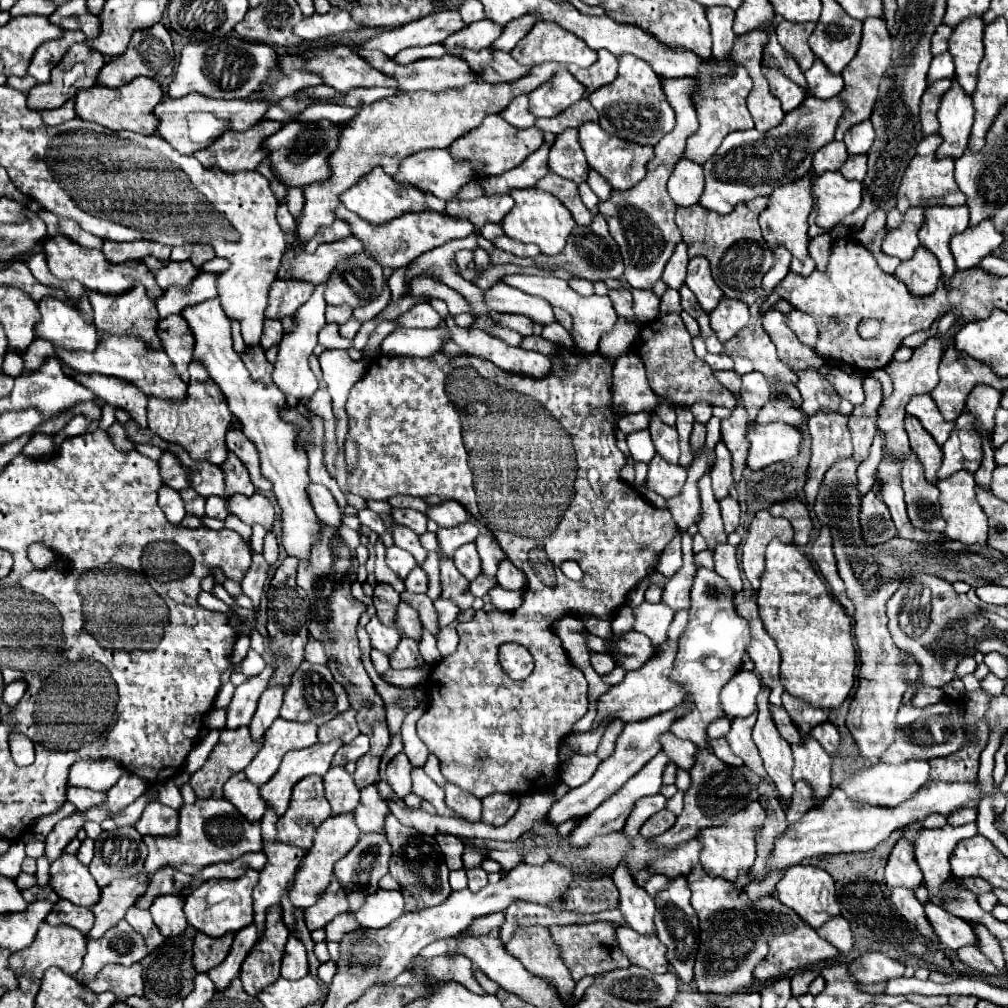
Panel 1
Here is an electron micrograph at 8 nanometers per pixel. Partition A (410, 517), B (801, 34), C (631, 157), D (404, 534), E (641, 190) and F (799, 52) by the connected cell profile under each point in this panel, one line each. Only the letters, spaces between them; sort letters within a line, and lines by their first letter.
A
B F
C
D
E

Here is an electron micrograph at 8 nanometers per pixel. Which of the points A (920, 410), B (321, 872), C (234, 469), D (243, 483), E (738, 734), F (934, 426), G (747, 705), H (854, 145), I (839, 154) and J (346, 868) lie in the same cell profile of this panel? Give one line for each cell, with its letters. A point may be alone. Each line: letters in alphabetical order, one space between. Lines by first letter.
A F
B
C D
E
G
H
I
J

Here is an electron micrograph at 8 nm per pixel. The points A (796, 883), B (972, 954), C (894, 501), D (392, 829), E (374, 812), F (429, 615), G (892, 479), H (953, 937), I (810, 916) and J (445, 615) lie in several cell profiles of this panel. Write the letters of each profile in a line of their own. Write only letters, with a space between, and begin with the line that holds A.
A I
B
C G
D
E
F
H
J

